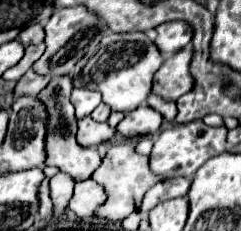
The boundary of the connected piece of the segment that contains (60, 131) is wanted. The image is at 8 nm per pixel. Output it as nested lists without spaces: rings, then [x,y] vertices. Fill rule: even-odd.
[[[57,76],[49,82],[49,86],[39,94],[41,102],[45,102],[47,110],[49,110],[49,134],[47,134],[47,166],[55,166],[61,172],[69,174],[73,178],[73,182],[83,182],[89,180],[93,176],[93,172],[99,168],[101,164],[101,154],[93,148],[81,148],[75,142],[75,132],[77,132],[77,118],[75,118],[75,110],[69,102],[71,96],[71,76]]]

